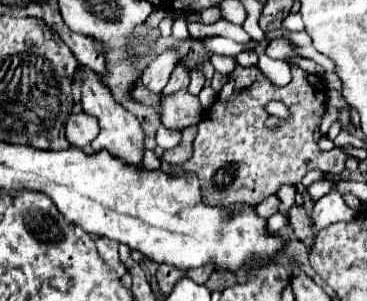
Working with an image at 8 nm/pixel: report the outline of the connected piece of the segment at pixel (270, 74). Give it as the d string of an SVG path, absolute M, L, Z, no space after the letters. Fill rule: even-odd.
M260 44L256 48L256 52L260 54L260 60L258 60L258 68L262 70L262 74L266 74L266 78L276 84L276 86L286 86L292 76L290 76L290 64L286 60L274 60L274 58L268 58L266 52L264 52L264 44Z

